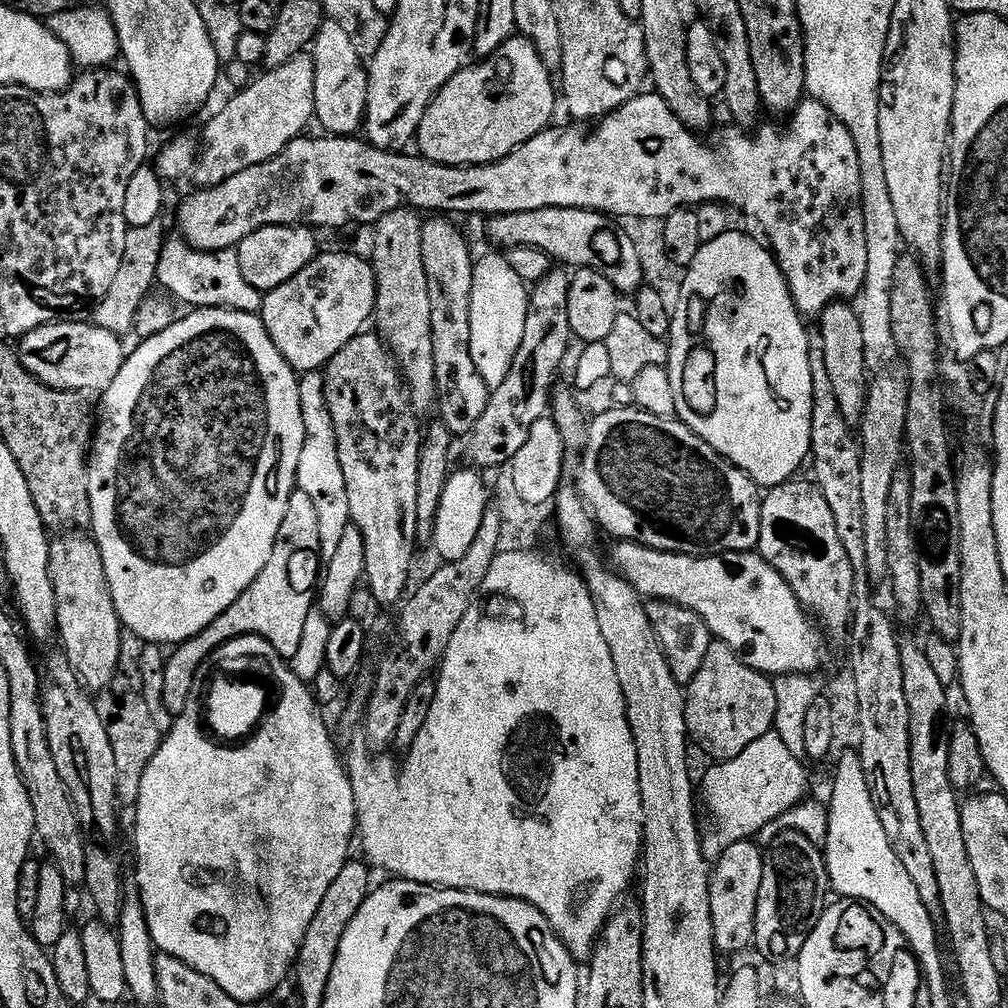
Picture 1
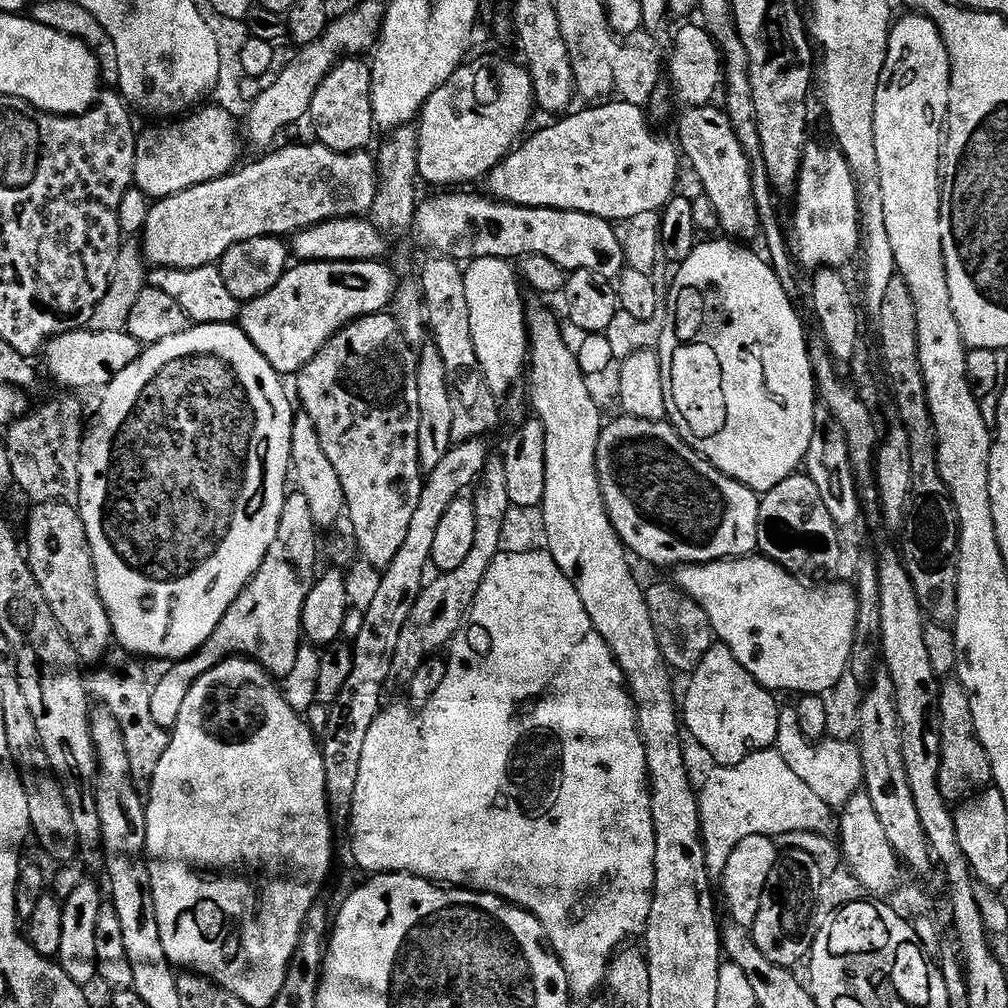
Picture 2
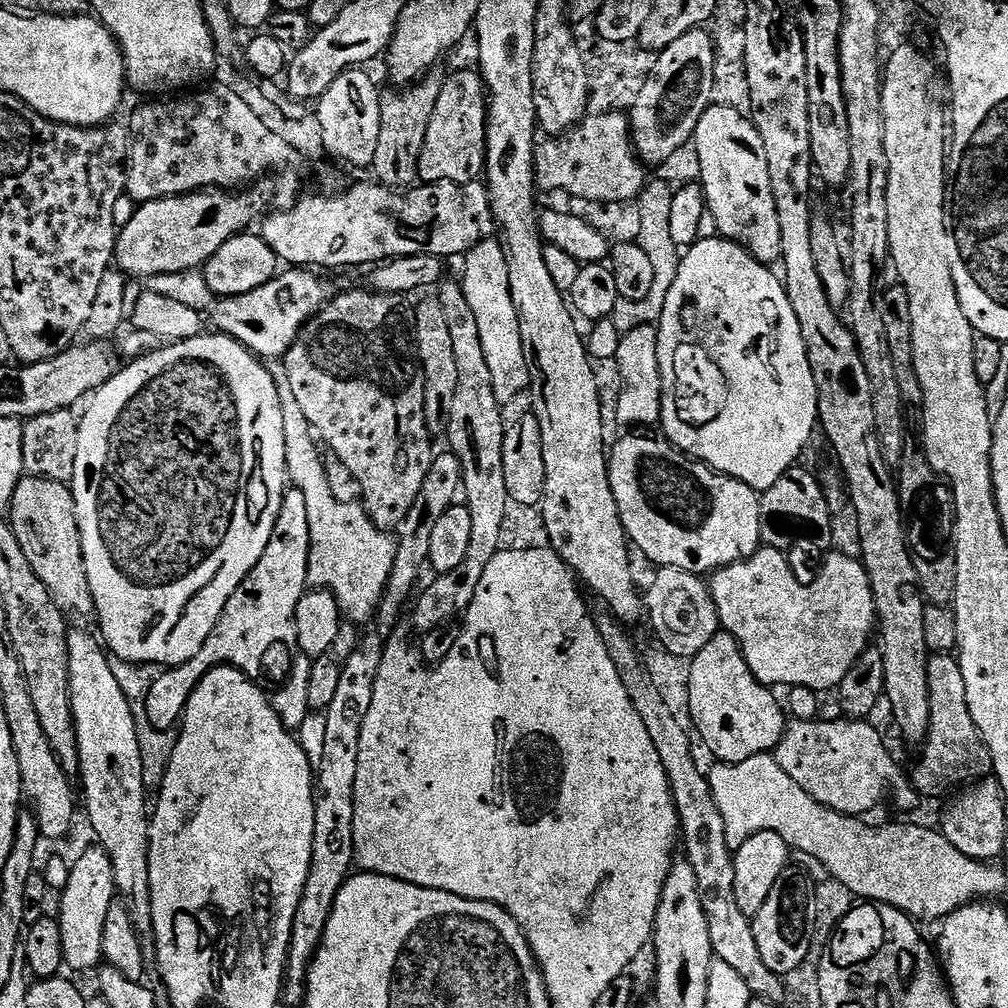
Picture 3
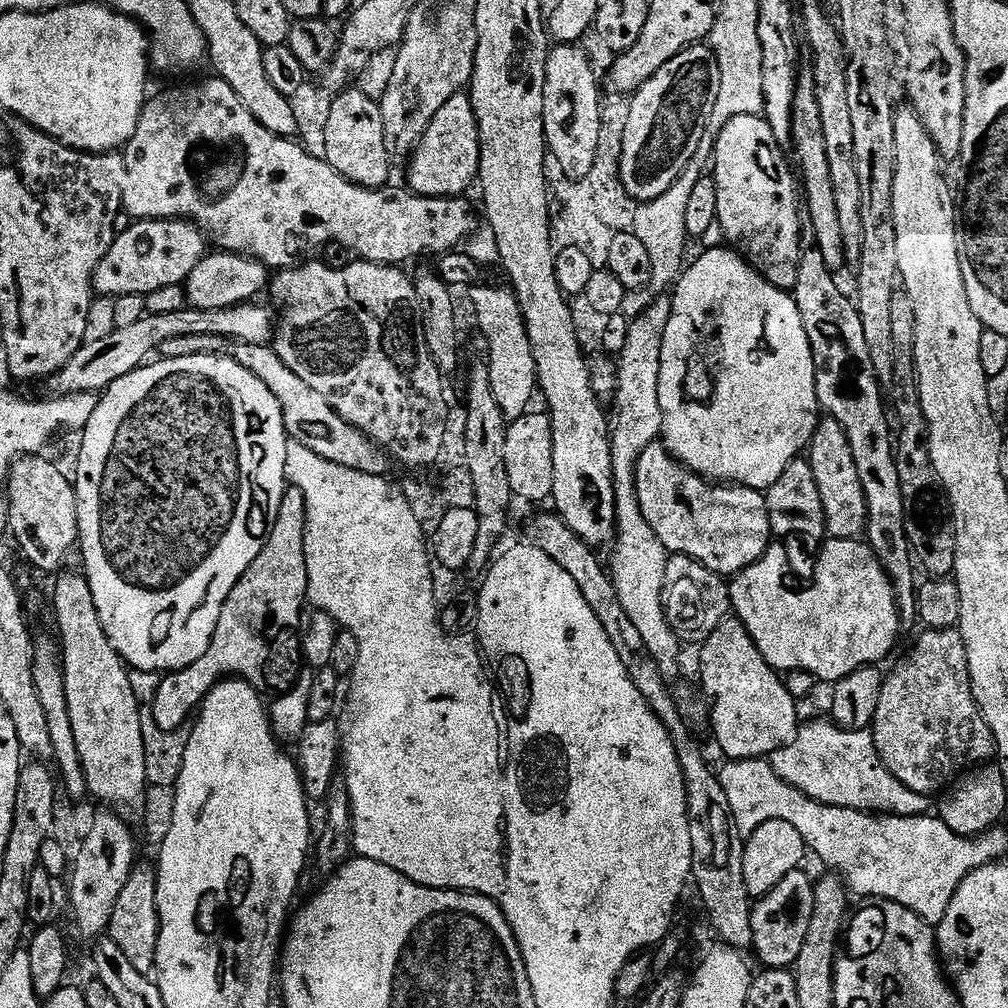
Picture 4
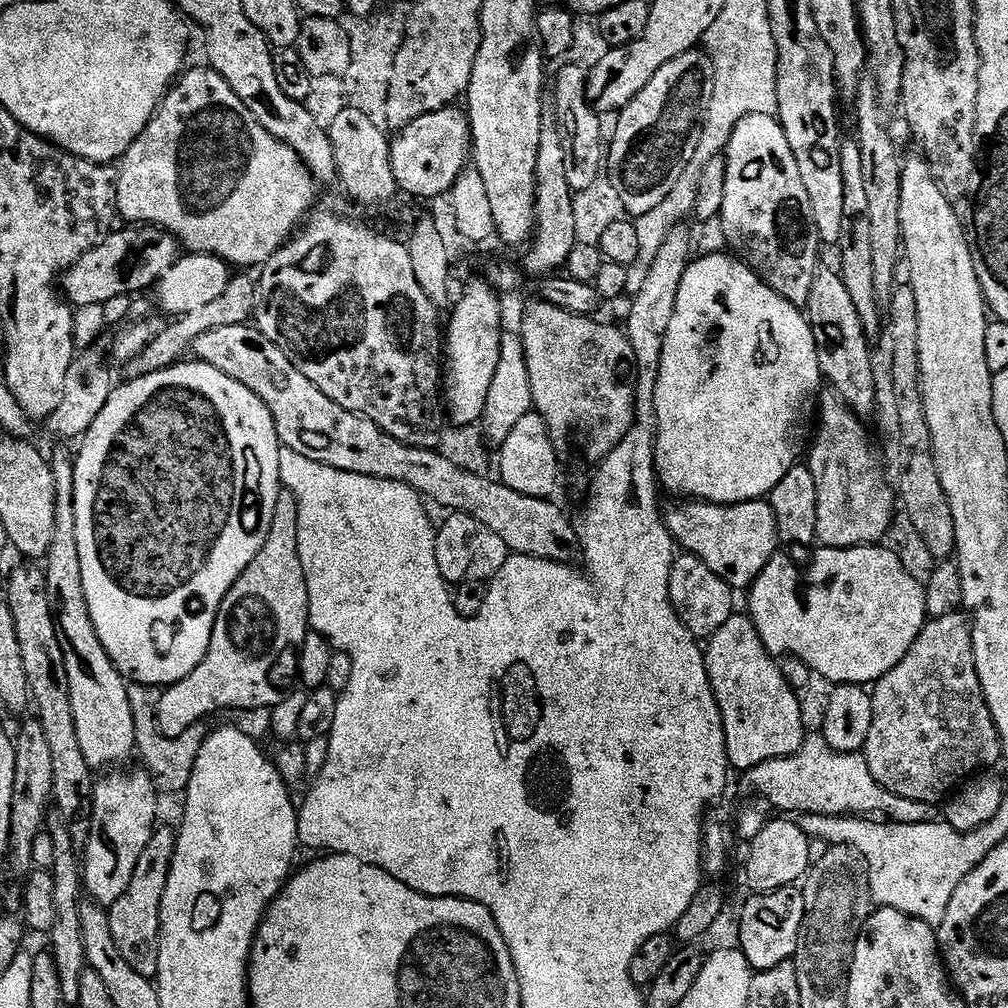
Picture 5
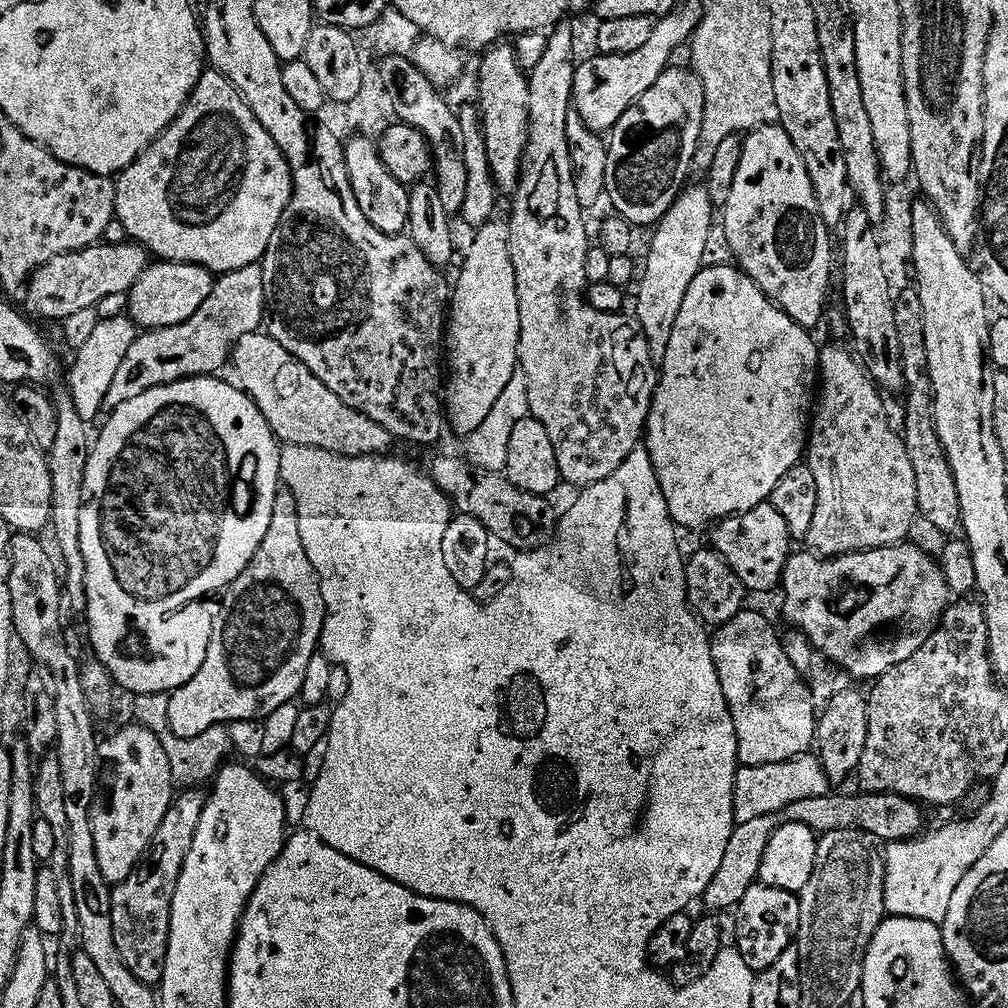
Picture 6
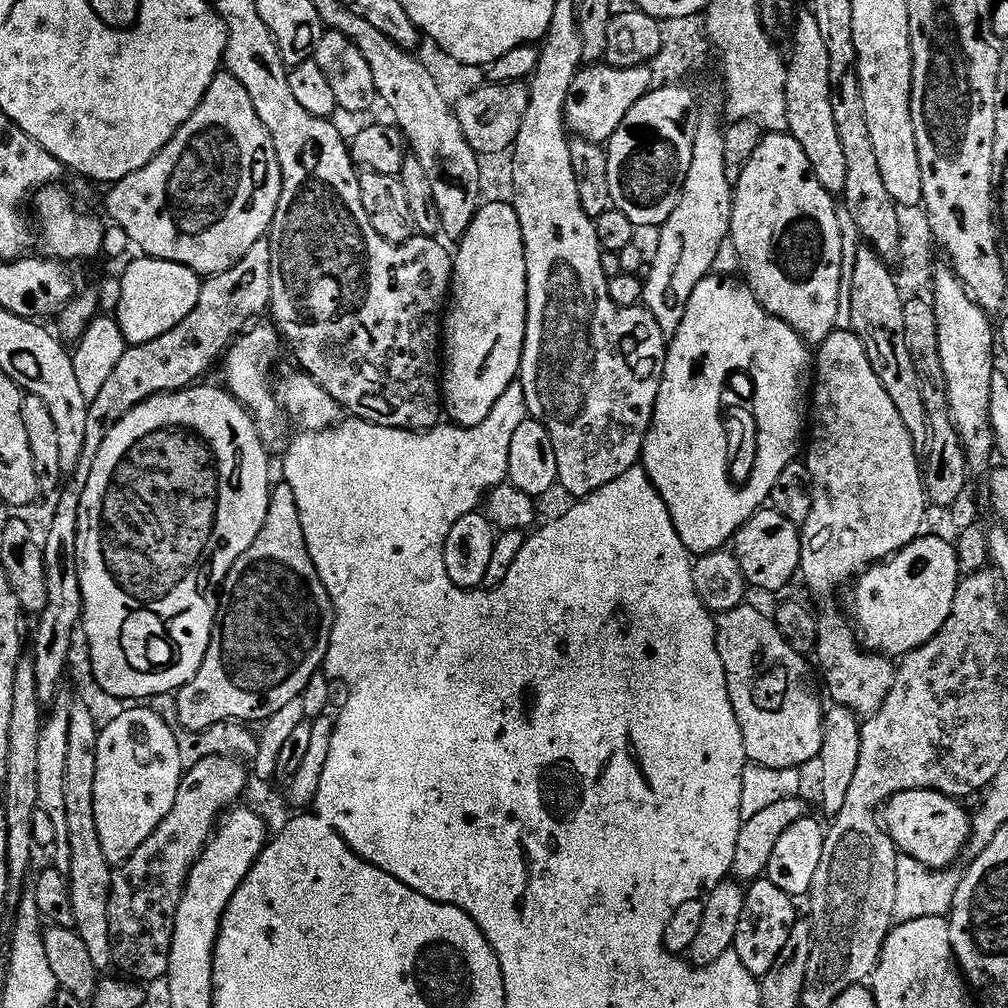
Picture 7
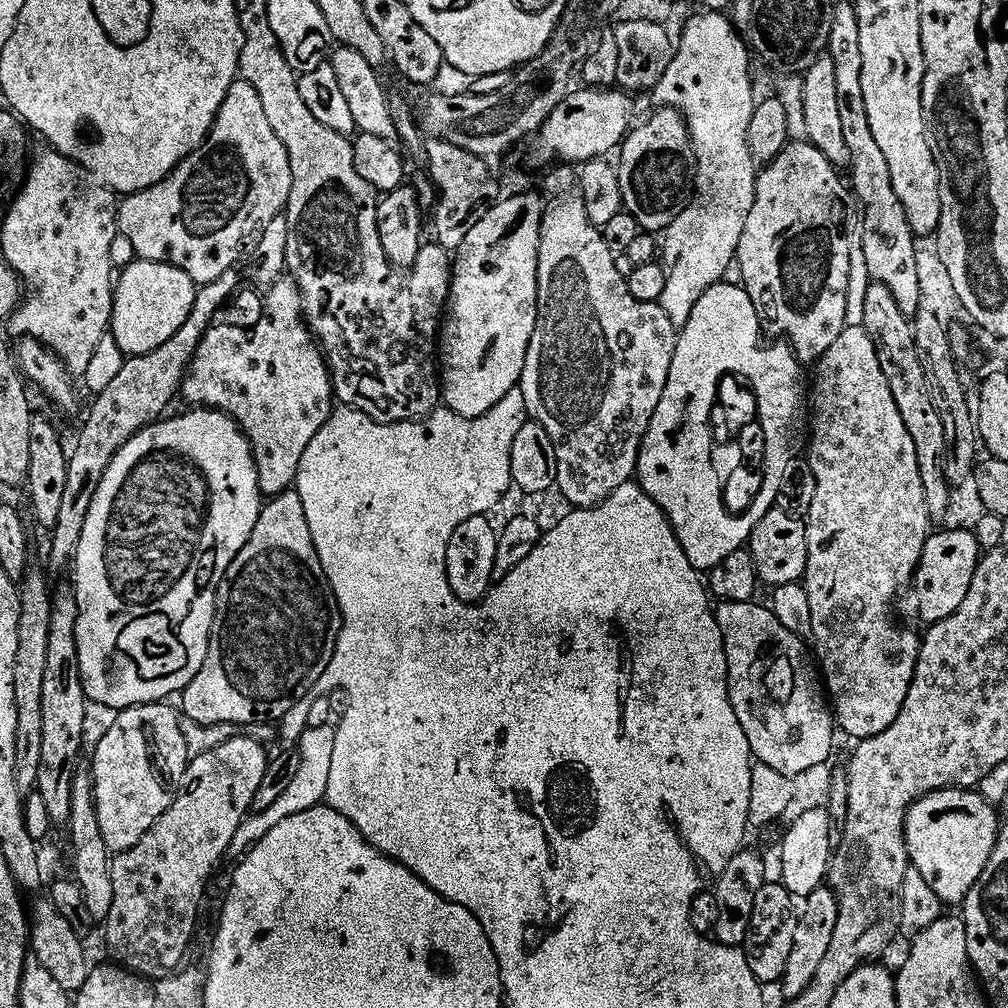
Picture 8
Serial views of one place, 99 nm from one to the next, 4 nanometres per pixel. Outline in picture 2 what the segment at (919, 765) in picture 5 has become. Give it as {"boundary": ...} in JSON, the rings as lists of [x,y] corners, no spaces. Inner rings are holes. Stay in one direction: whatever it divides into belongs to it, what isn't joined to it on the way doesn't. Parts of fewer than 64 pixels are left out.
{"boundary":[[[945,679],[940,685],[940,789],[942,794],[949,802],[963,802],[992,783],[992,763],[976,733],[968,692],[960,685],[959,679]]]}

